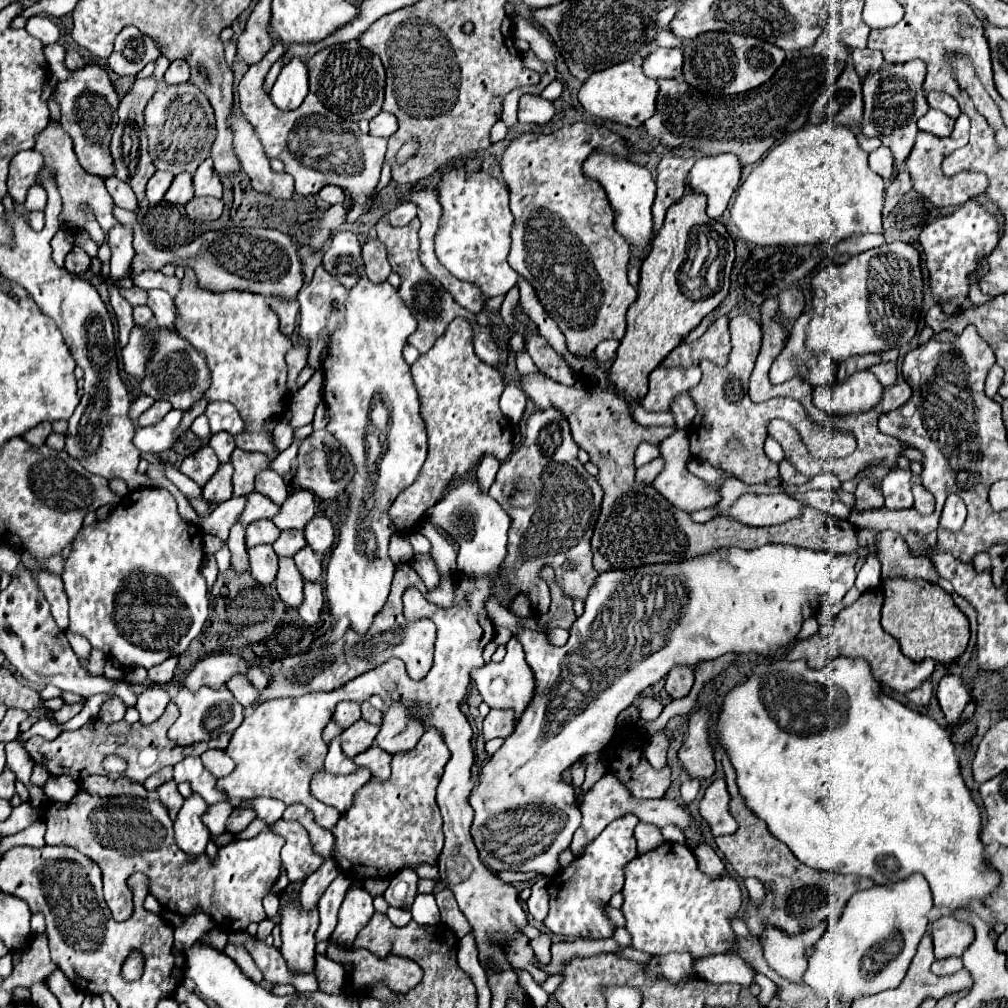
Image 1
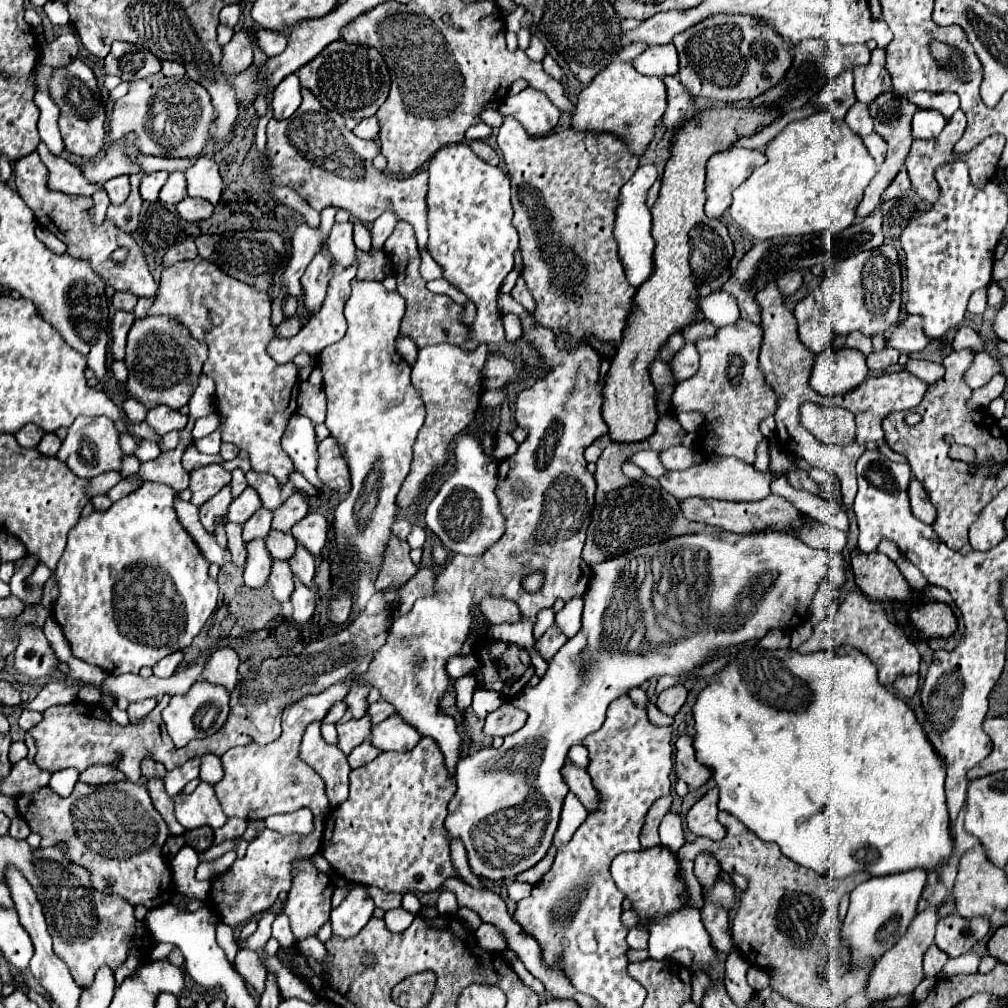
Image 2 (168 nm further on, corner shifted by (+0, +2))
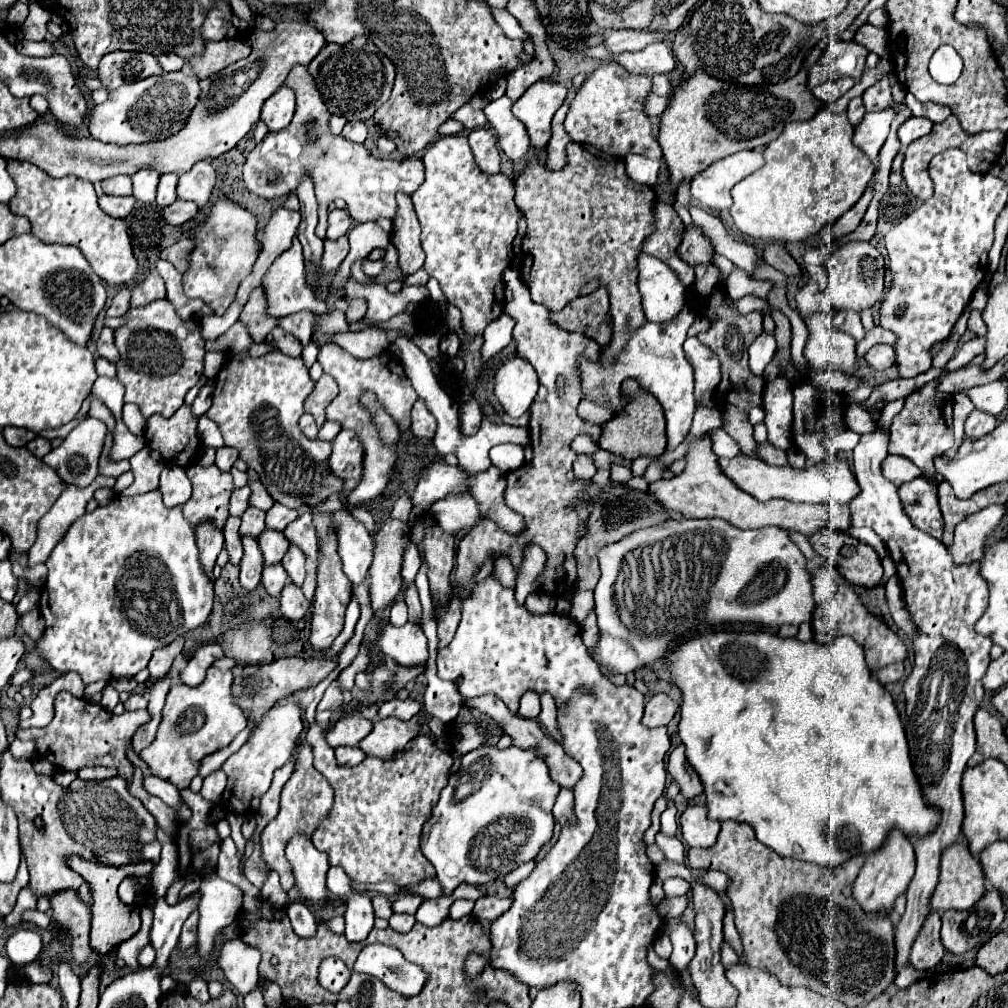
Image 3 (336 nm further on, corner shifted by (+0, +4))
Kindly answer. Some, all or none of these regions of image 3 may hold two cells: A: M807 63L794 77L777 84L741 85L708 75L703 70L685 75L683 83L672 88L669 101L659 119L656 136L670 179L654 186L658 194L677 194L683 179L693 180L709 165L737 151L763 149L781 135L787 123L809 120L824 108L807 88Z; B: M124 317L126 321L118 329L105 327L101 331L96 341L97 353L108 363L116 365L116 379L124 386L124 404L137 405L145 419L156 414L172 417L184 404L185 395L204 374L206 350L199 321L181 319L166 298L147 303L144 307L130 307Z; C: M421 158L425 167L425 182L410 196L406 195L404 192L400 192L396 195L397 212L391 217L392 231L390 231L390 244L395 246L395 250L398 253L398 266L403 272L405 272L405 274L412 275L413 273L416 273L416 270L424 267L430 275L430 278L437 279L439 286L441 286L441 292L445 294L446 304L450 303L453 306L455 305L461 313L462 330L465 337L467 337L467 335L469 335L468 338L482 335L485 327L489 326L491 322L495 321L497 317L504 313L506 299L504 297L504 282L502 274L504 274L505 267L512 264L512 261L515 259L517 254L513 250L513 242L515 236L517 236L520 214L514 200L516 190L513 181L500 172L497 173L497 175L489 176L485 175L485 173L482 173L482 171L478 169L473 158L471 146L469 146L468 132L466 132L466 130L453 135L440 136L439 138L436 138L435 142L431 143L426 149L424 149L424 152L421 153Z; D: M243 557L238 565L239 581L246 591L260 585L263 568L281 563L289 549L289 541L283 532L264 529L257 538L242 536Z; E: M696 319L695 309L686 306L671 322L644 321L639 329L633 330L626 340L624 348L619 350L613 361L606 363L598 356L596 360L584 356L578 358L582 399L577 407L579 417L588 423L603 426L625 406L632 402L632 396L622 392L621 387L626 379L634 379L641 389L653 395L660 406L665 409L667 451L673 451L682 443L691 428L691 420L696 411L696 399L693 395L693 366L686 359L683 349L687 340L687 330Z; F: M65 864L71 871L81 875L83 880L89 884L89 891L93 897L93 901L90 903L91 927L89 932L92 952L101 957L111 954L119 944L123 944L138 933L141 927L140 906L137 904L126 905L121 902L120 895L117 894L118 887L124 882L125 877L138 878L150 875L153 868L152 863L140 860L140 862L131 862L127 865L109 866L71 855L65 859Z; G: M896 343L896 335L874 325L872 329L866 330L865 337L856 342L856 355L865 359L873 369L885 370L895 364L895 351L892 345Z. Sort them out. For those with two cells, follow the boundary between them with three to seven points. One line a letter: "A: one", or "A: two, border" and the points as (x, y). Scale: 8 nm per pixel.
A: one
B: two, border (114, 330), (113, 342), (119, 353), (119, 357), (114, 364)
C: two, border (410, 196), (419, 224), (419, 239), (424, 255), (423, 266)
D: two, border (257, 538), (258, 548), (264, 565)
E: two, border (582, 399), (586, 398), (597, 404), (606, 404), (613, 416)
F: one
G: two, border (891, 345), (877, 343), (864, 356)

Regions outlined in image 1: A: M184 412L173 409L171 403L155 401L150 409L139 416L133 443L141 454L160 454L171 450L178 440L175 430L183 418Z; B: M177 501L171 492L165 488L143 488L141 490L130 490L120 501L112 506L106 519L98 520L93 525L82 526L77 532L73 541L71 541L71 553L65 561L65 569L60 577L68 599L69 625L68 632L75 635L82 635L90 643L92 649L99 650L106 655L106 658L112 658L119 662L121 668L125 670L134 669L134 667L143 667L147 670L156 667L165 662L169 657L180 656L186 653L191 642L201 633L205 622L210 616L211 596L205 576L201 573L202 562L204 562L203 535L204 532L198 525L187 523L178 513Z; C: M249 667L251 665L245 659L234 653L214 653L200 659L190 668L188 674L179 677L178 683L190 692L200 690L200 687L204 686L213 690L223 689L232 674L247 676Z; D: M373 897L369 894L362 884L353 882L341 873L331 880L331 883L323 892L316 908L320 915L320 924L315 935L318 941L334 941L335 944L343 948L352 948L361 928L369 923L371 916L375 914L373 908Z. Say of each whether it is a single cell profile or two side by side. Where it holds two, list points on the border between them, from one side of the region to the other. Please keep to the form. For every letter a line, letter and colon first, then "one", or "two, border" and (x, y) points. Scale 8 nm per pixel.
A: two, border (172, 409), (154, 424), (137, 426)
B: one
C: one
D: two, border (353, 885), (344, 894), (342, 903), (337, 911), (336, 924), (330, 939)

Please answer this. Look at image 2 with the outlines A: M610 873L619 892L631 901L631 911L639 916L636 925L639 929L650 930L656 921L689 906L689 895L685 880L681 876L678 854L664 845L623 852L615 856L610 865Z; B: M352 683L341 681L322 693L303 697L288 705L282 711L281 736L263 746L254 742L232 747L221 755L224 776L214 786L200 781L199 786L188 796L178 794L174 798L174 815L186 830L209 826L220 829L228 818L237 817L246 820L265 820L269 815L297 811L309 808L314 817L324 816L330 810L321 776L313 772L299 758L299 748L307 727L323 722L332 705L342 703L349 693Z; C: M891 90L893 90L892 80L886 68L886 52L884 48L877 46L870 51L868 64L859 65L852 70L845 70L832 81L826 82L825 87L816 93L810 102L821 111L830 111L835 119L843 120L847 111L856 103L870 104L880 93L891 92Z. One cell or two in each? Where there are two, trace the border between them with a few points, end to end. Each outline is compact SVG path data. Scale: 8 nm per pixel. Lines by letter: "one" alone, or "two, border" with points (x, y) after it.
A: one
B: two, border (214, 786), (214, 793), (220, 803), (220, 807), (228, 817)
C: two, border (852, 70), (853, 90), (858, 101)

